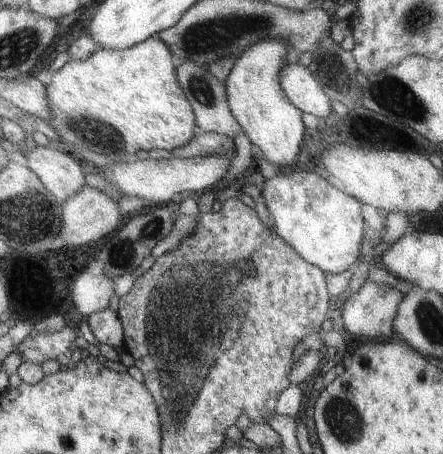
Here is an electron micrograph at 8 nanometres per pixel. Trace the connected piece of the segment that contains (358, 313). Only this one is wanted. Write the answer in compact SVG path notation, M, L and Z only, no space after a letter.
M365 282L361 290L343 304L343 308L337 312L343 318L345 332L349 336L365 336L365 338L389 338L391 332L391 322L395 322L397 308L403 302L403 296L409 294L411 286L407 282L397 282L395 286L381 286L381 284L371 284Z

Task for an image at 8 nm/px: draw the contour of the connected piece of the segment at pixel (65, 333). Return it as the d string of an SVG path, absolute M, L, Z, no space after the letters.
M65 326L61 332L55 334L43 332L35 338L27 338L17 350L21 350L25 362L43 364L45 360L57 360L65 368L71 360L77 360L77 352L71 352L75 338L77 330Z

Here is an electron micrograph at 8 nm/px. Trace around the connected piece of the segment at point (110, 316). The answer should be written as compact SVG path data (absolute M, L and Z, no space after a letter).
M111 310L95 312L87 316L87 324L95 340L99 340L99 346L107 346L107 350L123 346L125 336L123 336L123 326L117 312L111 312Z

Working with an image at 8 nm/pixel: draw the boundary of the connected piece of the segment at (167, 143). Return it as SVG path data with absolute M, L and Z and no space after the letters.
M147 38L123 52L117 50L97 50L91 58L81 62L67 62L59 72L53 74L49 88L49 100L53 108L53 118L49 120L61 134L61 138L73 146L81 146L105 156L133 154L137 150L175 150L185 146L197 132L195 114L187 102L173 68L171 48L157 38Z

